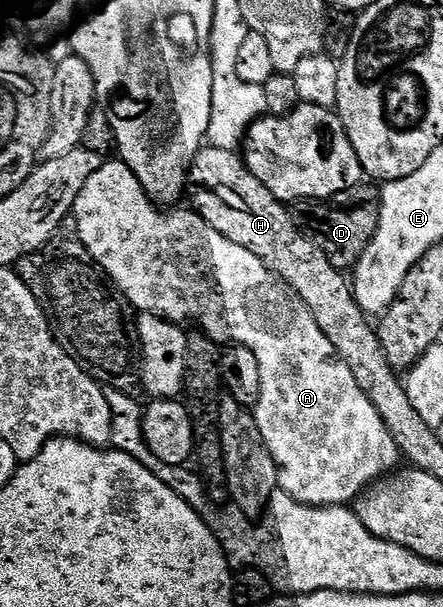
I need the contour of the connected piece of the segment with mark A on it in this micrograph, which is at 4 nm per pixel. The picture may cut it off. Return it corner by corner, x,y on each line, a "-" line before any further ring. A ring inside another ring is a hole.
108,162
92,176
86,189
82,191
82,197
78,200
76,209
77,239
85,246
88,254
95,260
98,267
106,273
114,287
130,301
139,313
158,316
179,326
185,325
185,320
202,319
201,331
211,340
222,346
234,345
247,348
252,350
252,354
256,354
256,358
260,362
262,397
252,411
254,421
258,423
258,429
278,467
278,486
281,491
286,492
292,498
296,498
298,502
304,502
308,506
316,506
317,508
337,508
357,501
371,484
381,480
383,476
393,473
399,467
400,451
398,443
388,430
384,418
380,416
380,410
372,404
368,394
360,388
348,366
348,362
344,362
341,354
336,350
336,346
332,346
328,334
324,334
324,330
320,328
320,322
316,322
312,310
308,310
308,306
303,300
265,262
256,258
256,254
252,254
252,250
244,250
244,246
236,246
236,242
224,238
224,234
220,234
220,230
208,226
208,222
203,216
198,215
197,211
174,211
178,210
166,211
155,204
148,193
140,186
136,174
128,165
121,162
115,162
115,164

